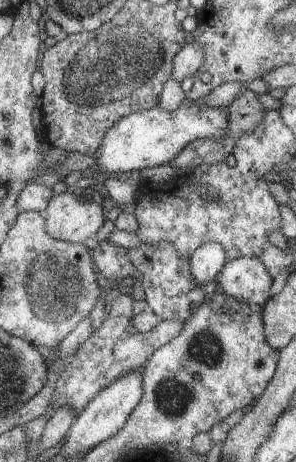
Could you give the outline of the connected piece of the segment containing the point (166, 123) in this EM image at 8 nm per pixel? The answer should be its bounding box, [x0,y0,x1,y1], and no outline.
[95,104,229,172]

